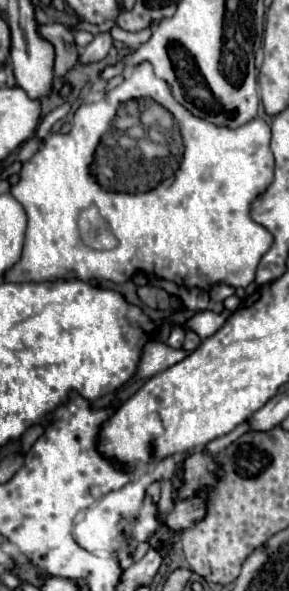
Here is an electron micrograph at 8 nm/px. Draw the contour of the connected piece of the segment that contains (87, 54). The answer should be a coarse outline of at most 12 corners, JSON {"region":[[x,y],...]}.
{"region":[[110,33],[80,49],[78,65],[102,61],[112,47]]}

